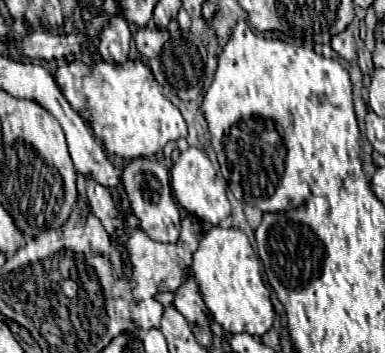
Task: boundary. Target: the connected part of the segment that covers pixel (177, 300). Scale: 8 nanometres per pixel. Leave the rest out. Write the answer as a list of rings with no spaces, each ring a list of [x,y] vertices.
[[[186,276],[186,280],[182,282],[182,288],[174,290],[174,306],[180,310],[180,314],[184,314],[190,326],[192,324],[200,324],[206,328],[210,326],[208,312],[202,302],[198,284],[194,282],[194,276]]]

